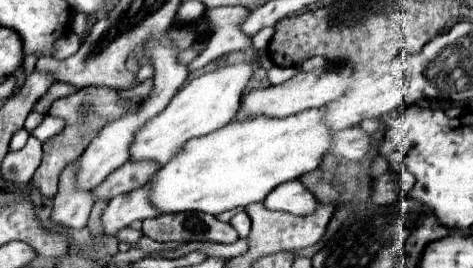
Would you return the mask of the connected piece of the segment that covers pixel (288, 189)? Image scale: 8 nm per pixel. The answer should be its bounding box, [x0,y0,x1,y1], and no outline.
[262,180,316,216]

